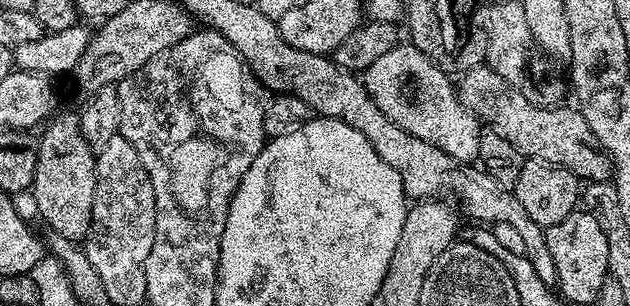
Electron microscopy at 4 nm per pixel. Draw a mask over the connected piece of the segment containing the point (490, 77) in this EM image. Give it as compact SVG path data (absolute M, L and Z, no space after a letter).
M489 66L481 67L468 69L459 80L456 80L456 91L458 101L469 112L474 113L483 125L488 126L489 131L500 134L500 138L508 138L508 142L512 142L512 146L516 146L516 150L524 158L537 158L556 167L568 168L575 176L586 182L606 182L611 179L610 157L600 146L600 142L596 142L596 134L592 134L588 122L584 122L577 107L554 108L558 106L543 106L528 102L528 98L524 98L524 94L520 94L520 90L508 86L508 82L504 82L504 78L500 78L500 74L496 74Z

